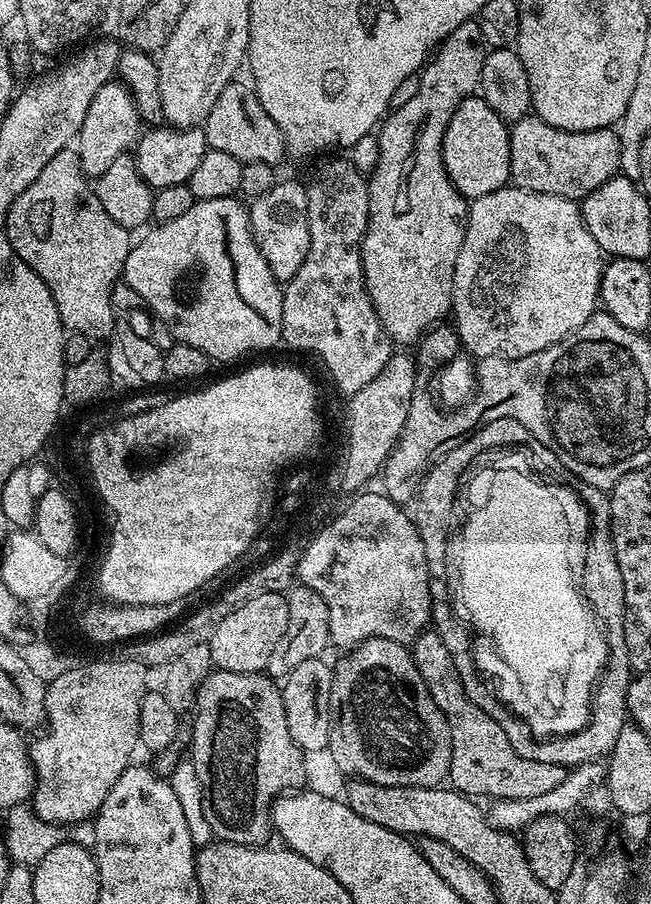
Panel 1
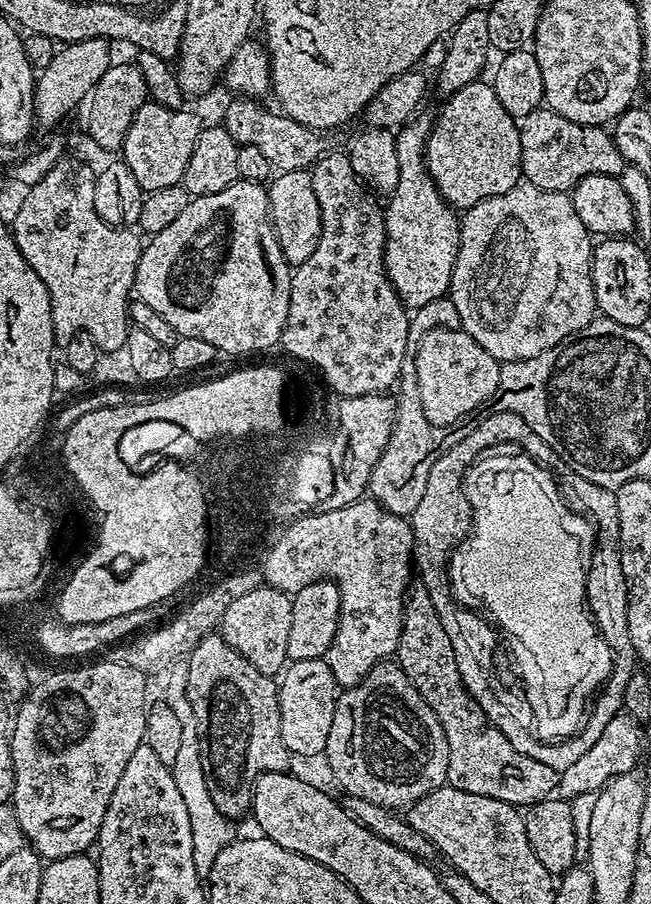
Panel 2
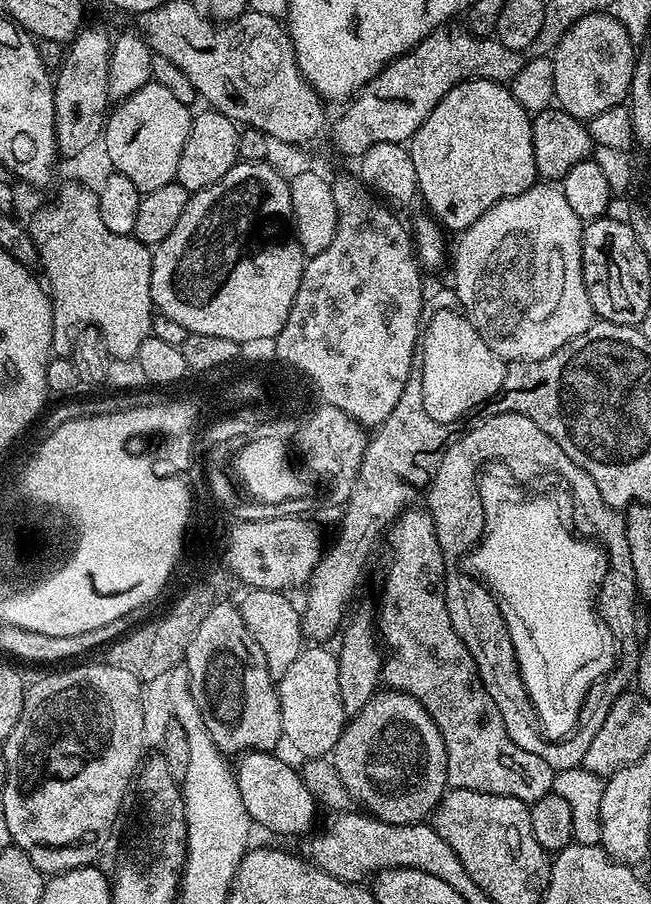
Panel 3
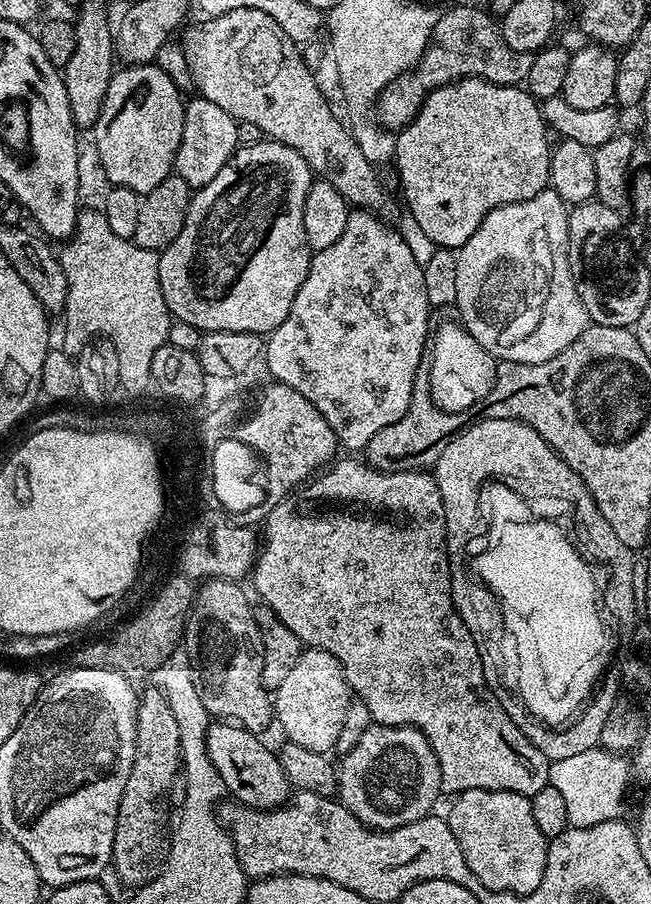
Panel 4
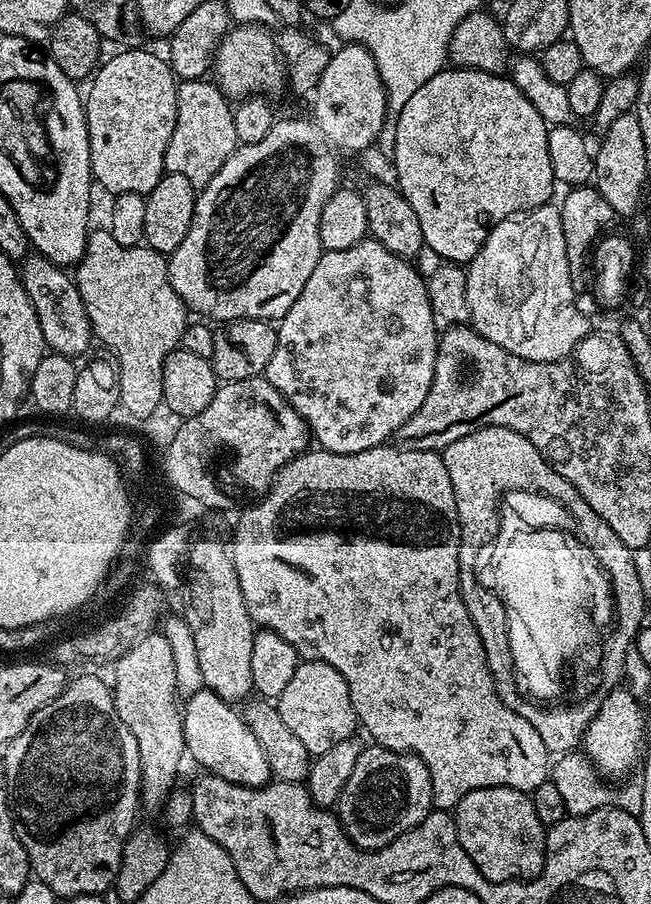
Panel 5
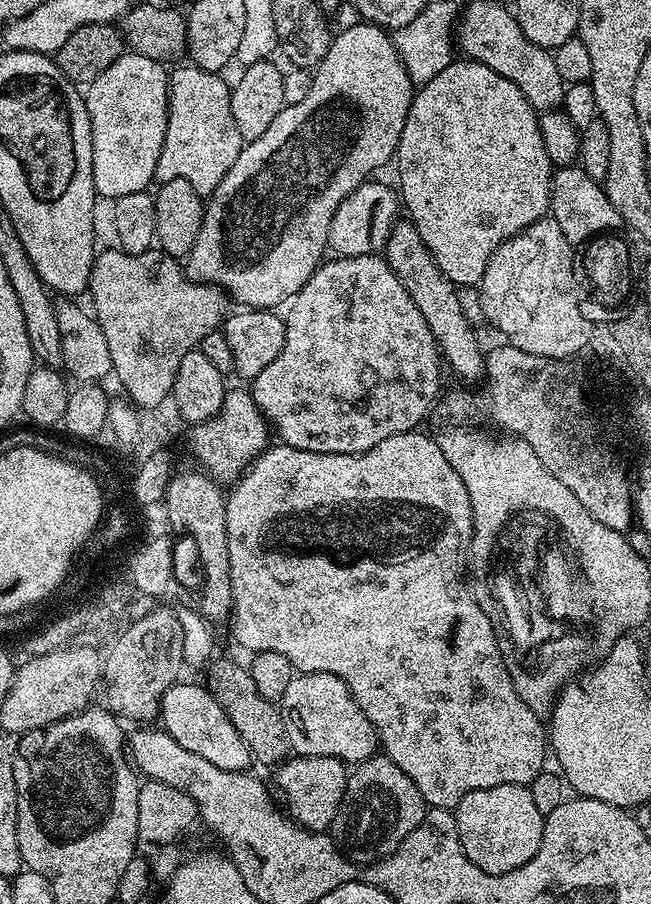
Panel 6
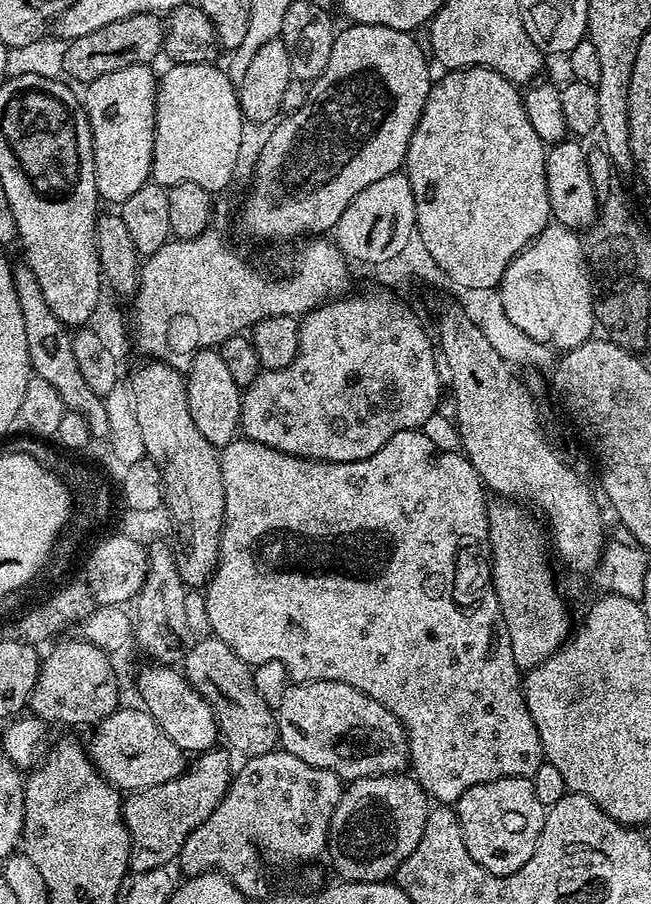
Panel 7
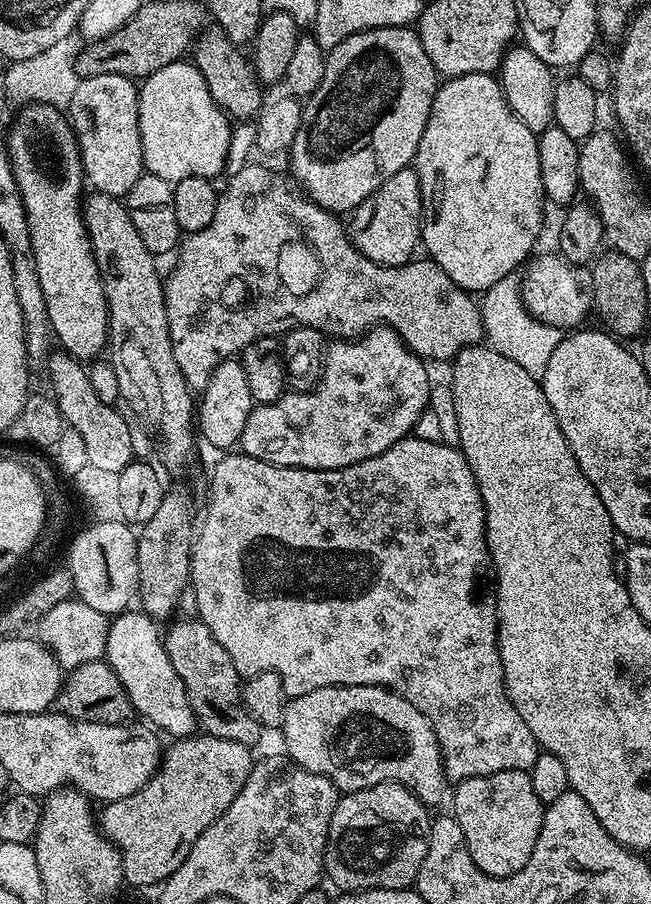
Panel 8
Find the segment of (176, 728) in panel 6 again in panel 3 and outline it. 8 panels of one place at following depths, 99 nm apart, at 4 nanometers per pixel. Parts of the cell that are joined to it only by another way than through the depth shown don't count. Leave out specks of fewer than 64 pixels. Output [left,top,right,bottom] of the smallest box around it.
[234,752,318,836]

